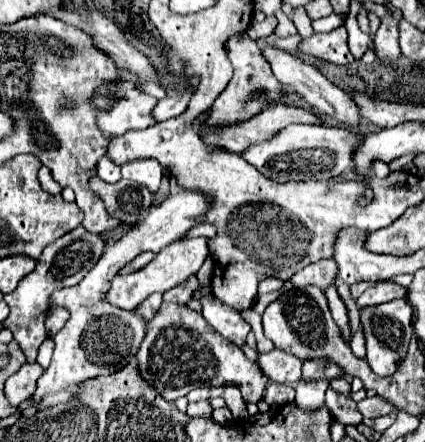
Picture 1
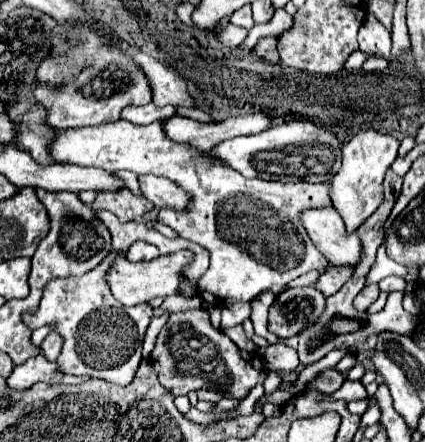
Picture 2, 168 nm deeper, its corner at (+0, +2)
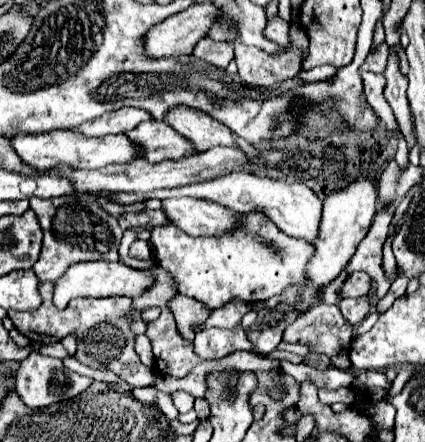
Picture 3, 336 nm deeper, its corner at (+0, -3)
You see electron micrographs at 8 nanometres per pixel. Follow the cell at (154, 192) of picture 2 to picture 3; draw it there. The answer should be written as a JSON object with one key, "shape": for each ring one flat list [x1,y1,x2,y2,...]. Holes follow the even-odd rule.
{"shape":[[168,198,162,200,162,210,174,226,190,236,218,236,236,224,232,210,210,200]]}

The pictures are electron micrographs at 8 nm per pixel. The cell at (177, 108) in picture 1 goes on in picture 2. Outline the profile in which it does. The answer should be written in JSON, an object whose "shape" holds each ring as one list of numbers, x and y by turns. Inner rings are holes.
{"shape":[[154,103,142,105,142,107,126,107,122,119,134,123,134,125,148,125,154,121,164,121,170,115,174,115,174,107,166,105,166,107,156,107]]}

